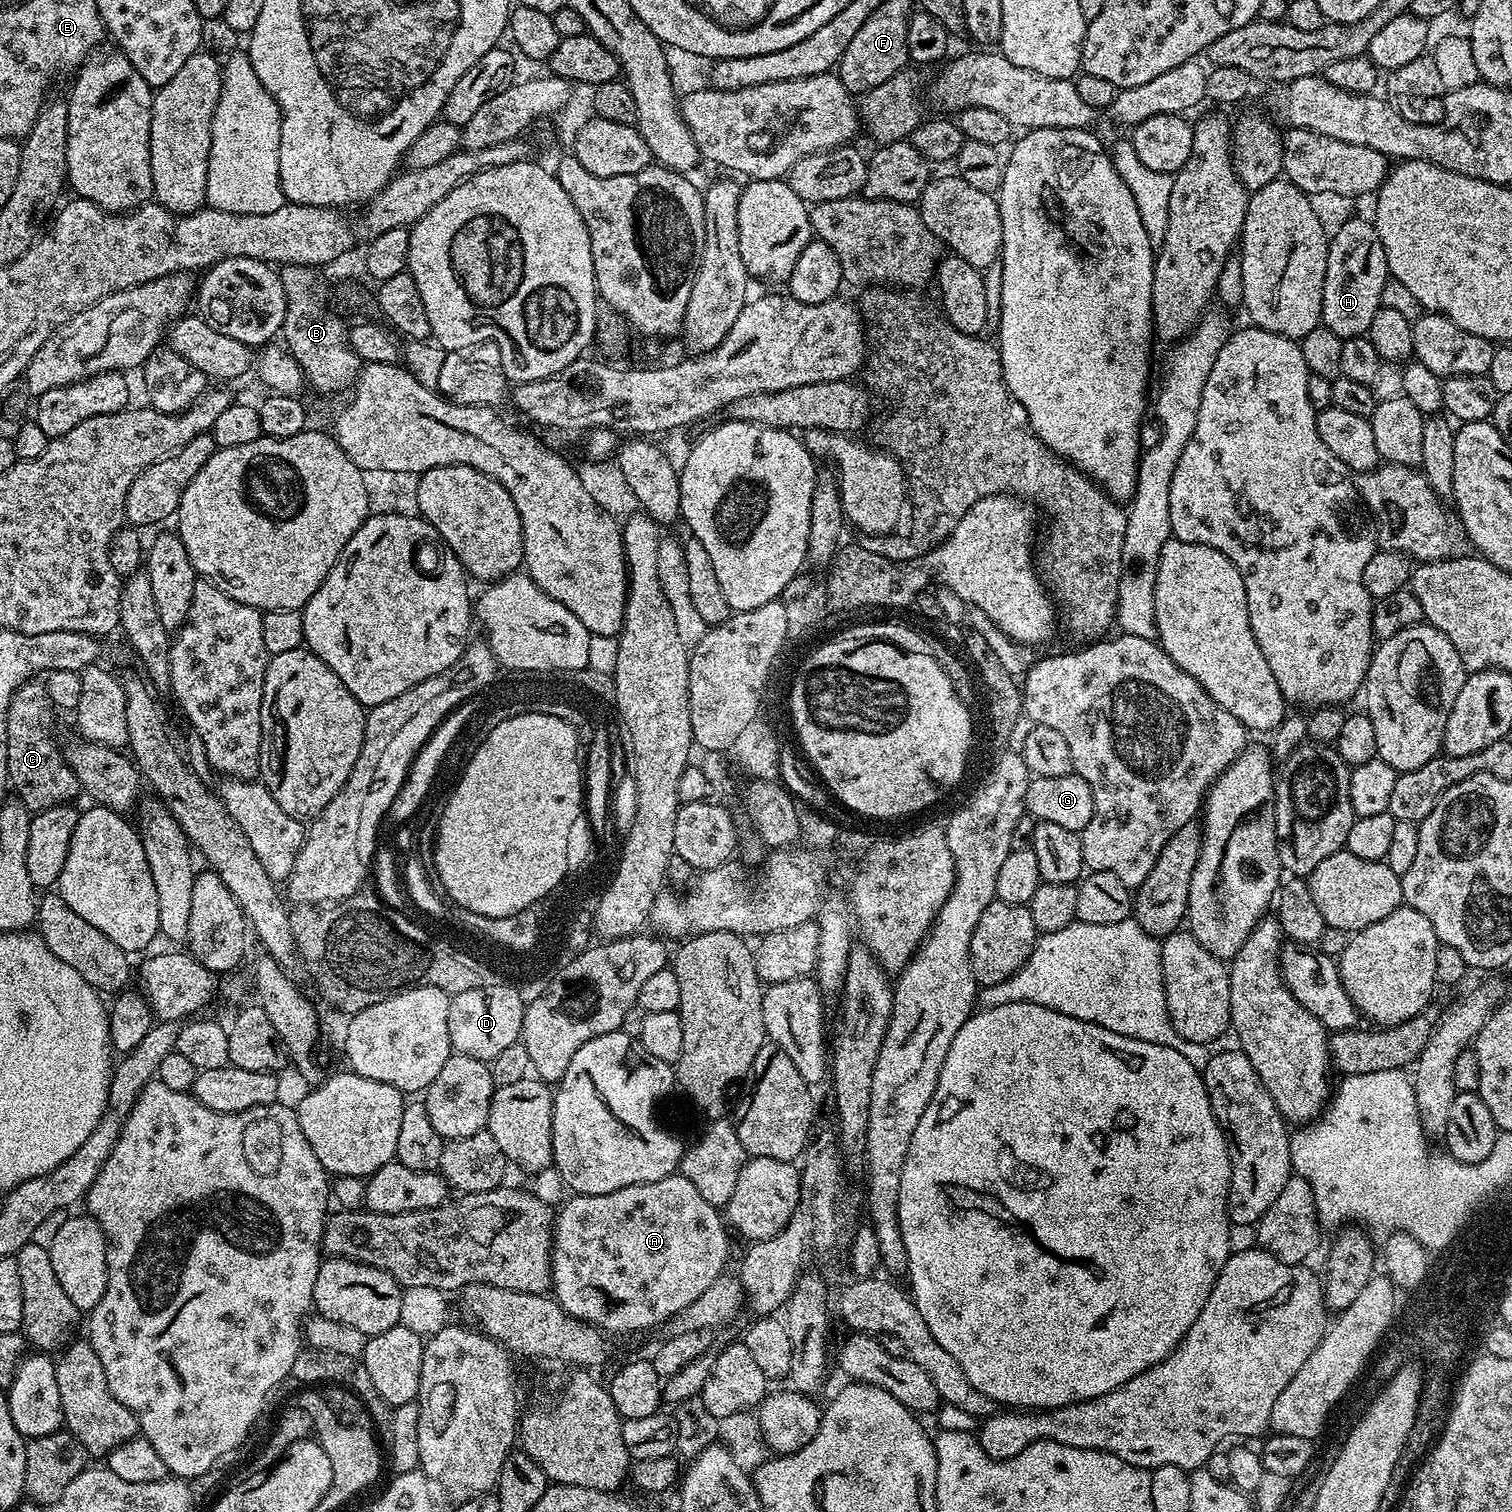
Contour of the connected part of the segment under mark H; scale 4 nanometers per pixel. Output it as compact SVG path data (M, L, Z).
M1371 219L1348 220L1328 242L1325 286L1322 290L1321 321L1323 327L1342 338L1367 333L1374 314L1381 308L1384 283L1390 279L1386 250Z

